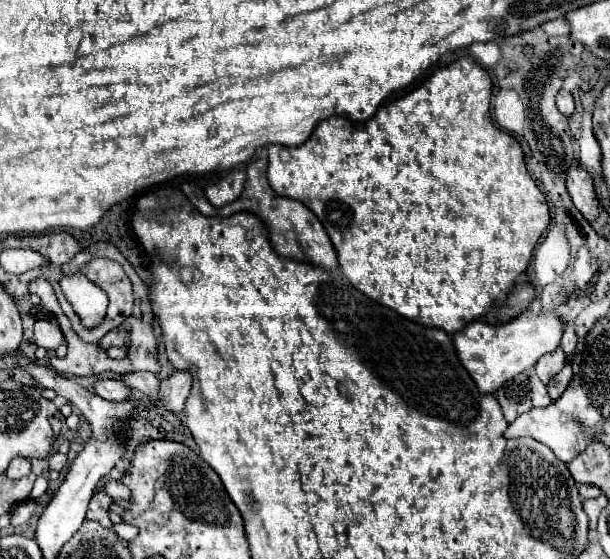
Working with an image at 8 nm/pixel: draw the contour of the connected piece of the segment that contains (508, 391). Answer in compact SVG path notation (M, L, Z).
M526 375L514 377L508 383L504 383L494 393L494 397L498 399L498 403L504 411L504 419L508 423L512 423L520 413L526 413L532 407L530 391L528 391L528 385L526 385Z

